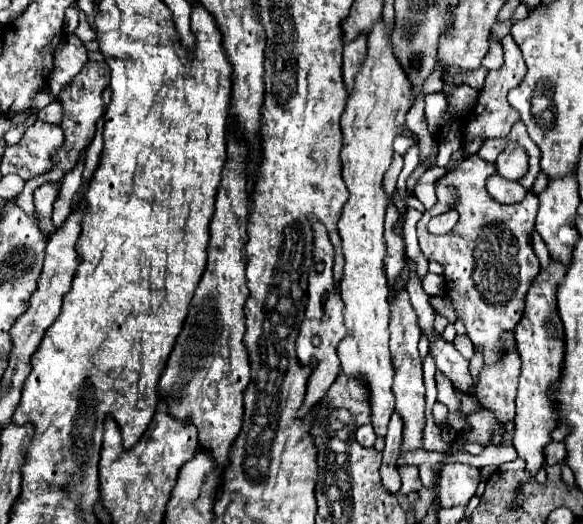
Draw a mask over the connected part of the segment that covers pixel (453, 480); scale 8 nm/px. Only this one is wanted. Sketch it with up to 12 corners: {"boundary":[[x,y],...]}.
{"boundary":[[441,468],[441,508],[467,504],[479,486],[479,468]]}

